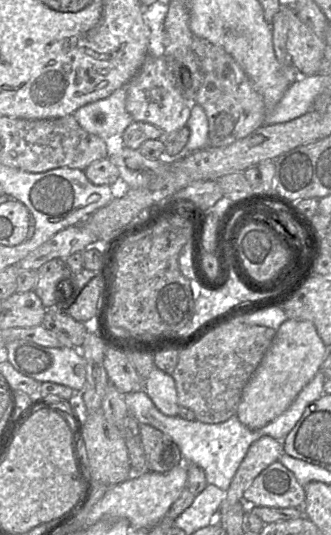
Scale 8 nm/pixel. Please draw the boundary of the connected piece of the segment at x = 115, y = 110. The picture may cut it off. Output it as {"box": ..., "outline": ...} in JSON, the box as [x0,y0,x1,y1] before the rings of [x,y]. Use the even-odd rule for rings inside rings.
{"box":[73,85,133,140],"outline":[[[125,85],[107,98],[80,107],[73,115],[85,131],[103,140],[113,135],[122,135],[133,122],[126,110],[126,94]]]}

